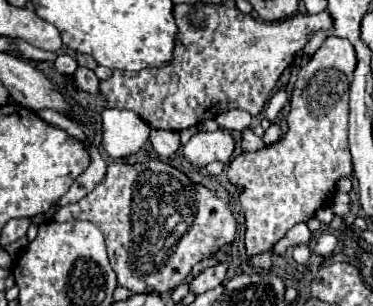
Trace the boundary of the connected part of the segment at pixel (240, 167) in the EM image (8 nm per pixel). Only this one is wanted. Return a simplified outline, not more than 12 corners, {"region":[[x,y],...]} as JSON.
{"region":[[330,36],[298,70],[288,132],[236,156],[248,256],[352,176],[356,50]]}

